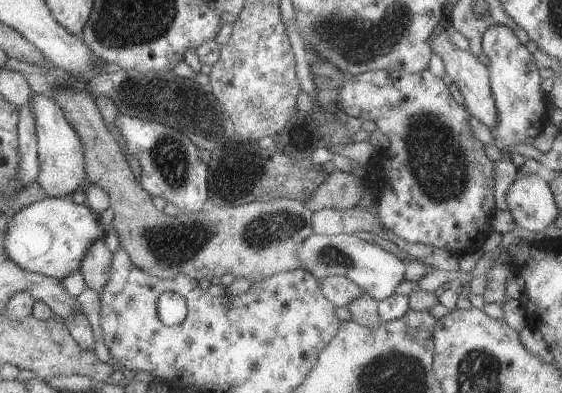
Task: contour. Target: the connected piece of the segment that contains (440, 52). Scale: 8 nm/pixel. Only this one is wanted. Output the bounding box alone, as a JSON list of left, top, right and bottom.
[428,16,496,129]

